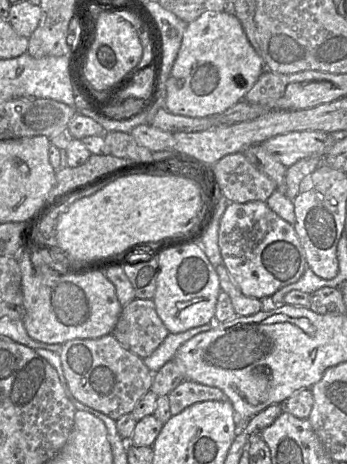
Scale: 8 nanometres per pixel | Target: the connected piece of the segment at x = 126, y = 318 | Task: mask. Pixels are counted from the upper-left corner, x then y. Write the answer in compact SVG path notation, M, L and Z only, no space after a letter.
M137 299L122 308L112 334L119 344L141 359L149 357L168 336L153 299Z

